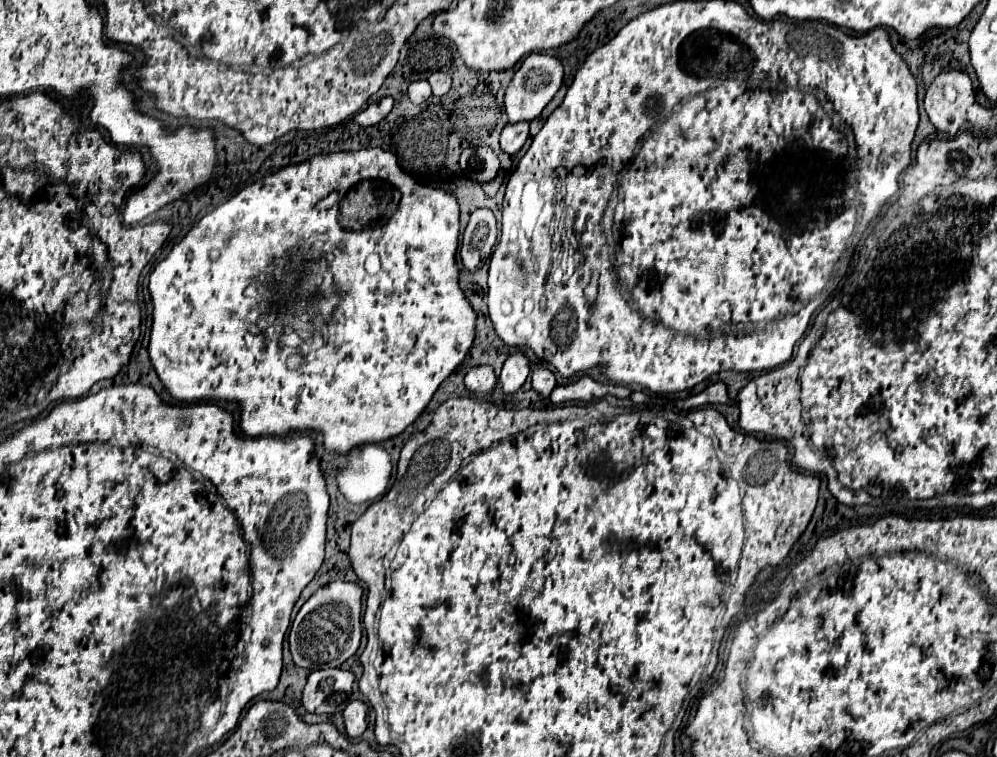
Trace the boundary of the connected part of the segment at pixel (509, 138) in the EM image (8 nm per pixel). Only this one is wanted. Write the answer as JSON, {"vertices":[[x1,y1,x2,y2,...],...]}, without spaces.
{"vertices":[[520,121,514,125,508,123,500,135,500,147,504,153,516,155,522,149,522,145,526,143,526,139,528,139,528,123,526,121]]}

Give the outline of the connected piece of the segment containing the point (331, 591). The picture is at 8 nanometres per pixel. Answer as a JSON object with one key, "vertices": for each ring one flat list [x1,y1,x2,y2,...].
{"vertices":[[332,581,318,591,302,605,292,627,290,627,290,651,298,667,304,669,330,669,340,667,348,657,358,651,362,637,362,587,346,581]]}

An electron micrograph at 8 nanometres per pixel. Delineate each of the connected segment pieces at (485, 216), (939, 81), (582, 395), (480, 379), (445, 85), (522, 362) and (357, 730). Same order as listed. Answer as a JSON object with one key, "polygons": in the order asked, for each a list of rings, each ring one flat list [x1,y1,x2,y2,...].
{"polygons":[[[478,209,470,215,464,231,464,243,460,249,462,265,474,273,488,257,496,243,496,219,490,209]],[[962,71,940,73,926,91,924,109,938,131,954,135,966,121,966,109,974,103,972,81]],[[580,377,572,383,562,383,562,385,556,385,552,395,550,395,550,401,554,405,560,405,560,403,566,403,566,401,594,401,594,399,600,399,604,395,616,395,616,397,630,397,630,389,624,387,624,385,618,385,618,383,600,383,596,381,594,377]],[[488,365,472,367,466,373,466,389,472,393,490,393,494,385,496,385,496,375,494,369]],[[436,71,436,73,432,73,432,75,428,77,428,83,432,85,432,93,434,93,436,97,442,97,442,95,446,95,446,93,448,93,452,79,450,79,450,75,448,75,448,73]],[[524,353,510,355,504,361,502,375,500,375,504,393,516,393,524,385,528,373,530,373,530,361,528,361,528,357]],[[352,701,346,705,344,723,346,723,348,737,360,737,366,731,368,727,366,715,368,715,368,707,362,701]]]}

